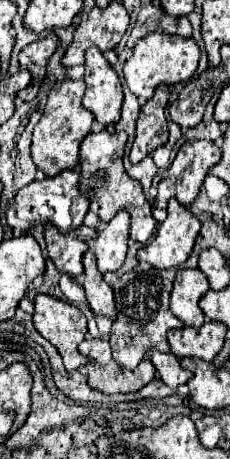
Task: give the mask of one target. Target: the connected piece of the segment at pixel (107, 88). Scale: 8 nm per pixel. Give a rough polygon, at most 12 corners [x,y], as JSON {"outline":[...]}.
{"outline":[[97,46],[85,52],[83,106],[117,124],[121,82]]}

